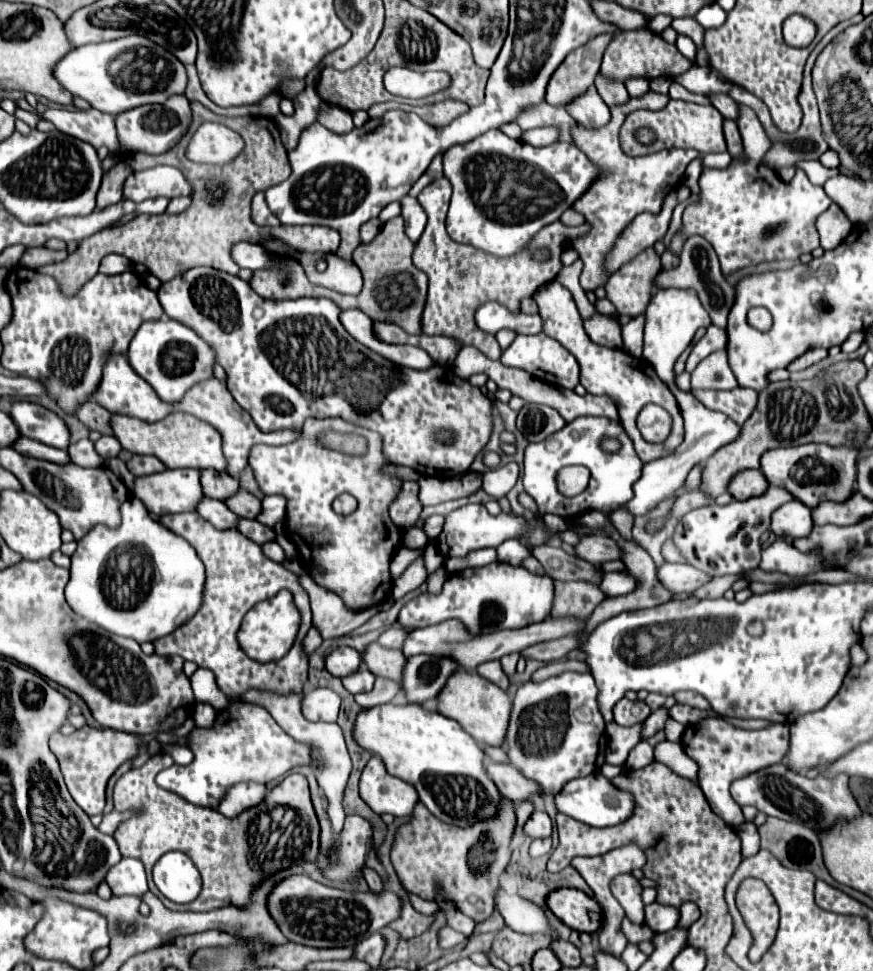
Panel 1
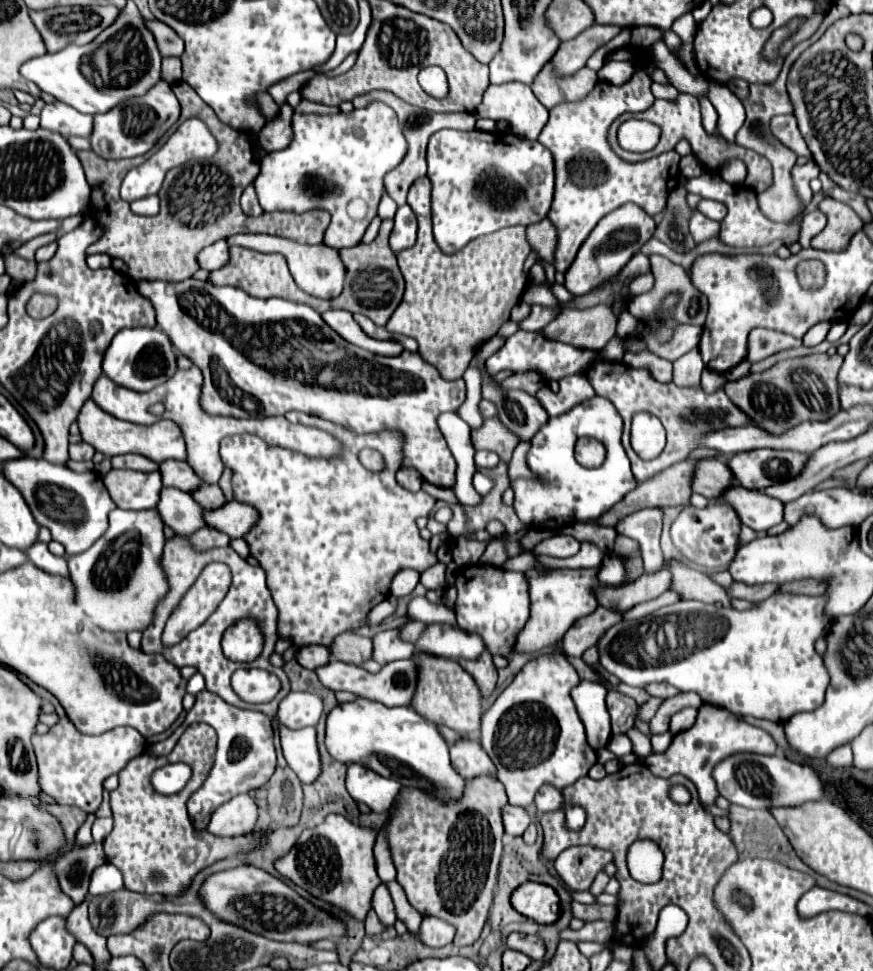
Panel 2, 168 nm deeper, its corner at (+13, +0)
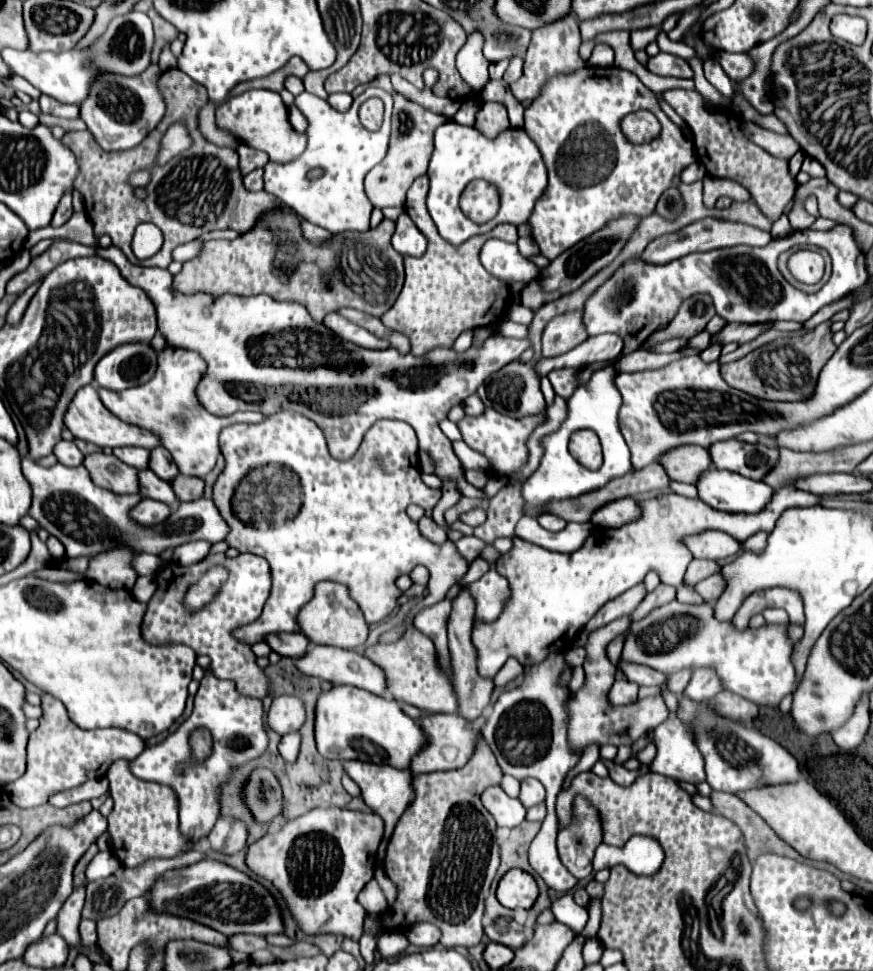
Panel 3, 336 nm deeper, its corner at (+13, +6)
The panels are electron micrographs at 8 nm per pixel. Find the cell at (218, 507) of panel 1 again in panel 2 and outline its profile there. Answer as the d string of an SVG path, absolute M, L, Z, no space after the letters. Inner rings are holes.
M164 488L164 492L160 494L158 512L174 532L192 534L204 528L204 508L200 508L200 504L188 492Z

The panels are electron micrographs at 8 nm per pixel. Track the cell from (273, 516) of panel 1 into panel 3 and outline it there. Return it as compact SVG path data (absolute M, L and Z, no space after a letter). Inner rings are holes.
M24 458L22 472L32 486L32 506L28 514L40 524L40 528L44 528L48 534L56 536L64 544L68 558L98 556L104 550L108 552L116 548L118 544L130 548L134 554L162 554L168 548L176 548L180 544L196 540L216 544L228 534L228 524L224 522L210 498L180 502L166 522L154 526L140 526L136 520L130 518L130 510L142 500L142 496L116 496L96 486L84 466L66 468L62 464L54 464L50 468L42 468L34 460Z

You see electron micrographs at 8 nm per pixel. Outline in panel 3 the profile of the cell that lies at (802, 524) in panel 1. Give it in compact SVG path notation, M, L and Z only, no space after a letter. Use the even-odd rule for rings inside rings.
M708 468L696 480L698 498L724 512L756 512L772 498L772 486L744 478L736 472Z

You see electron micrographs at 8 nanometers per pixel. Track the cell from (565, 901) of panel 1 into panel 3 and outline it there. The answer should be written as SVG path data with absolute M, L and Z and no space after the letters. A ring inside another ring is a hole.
M520 868L508 870L498 882L496 898L506 908L528 910L536 902L536 896L538 896L538 886L534 878Z

